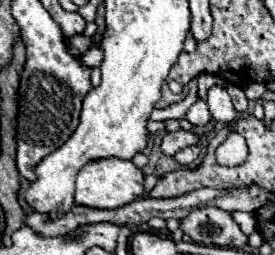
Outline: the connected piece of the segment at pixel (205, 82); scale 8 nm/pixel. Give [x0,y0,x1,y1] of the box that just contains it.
[197,74,225,100]

